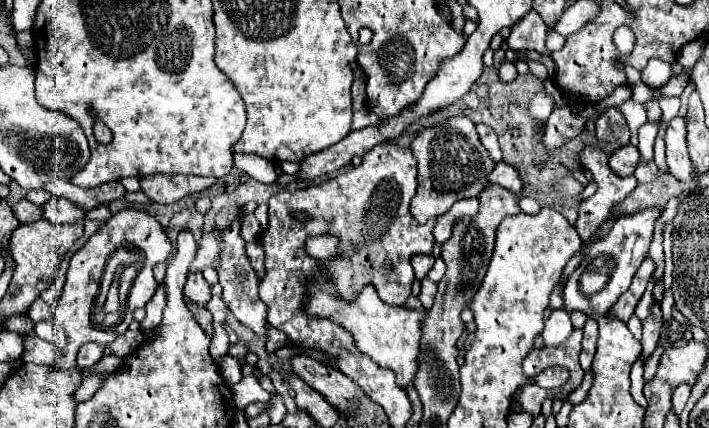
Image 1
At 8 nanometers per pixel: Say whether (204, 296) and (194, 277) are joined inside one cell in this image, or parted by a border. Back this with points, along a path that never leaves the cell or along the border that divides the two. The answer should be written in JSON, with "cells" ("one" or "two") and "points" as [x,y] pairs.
{"cells":"one","points":[[204,288]]}

